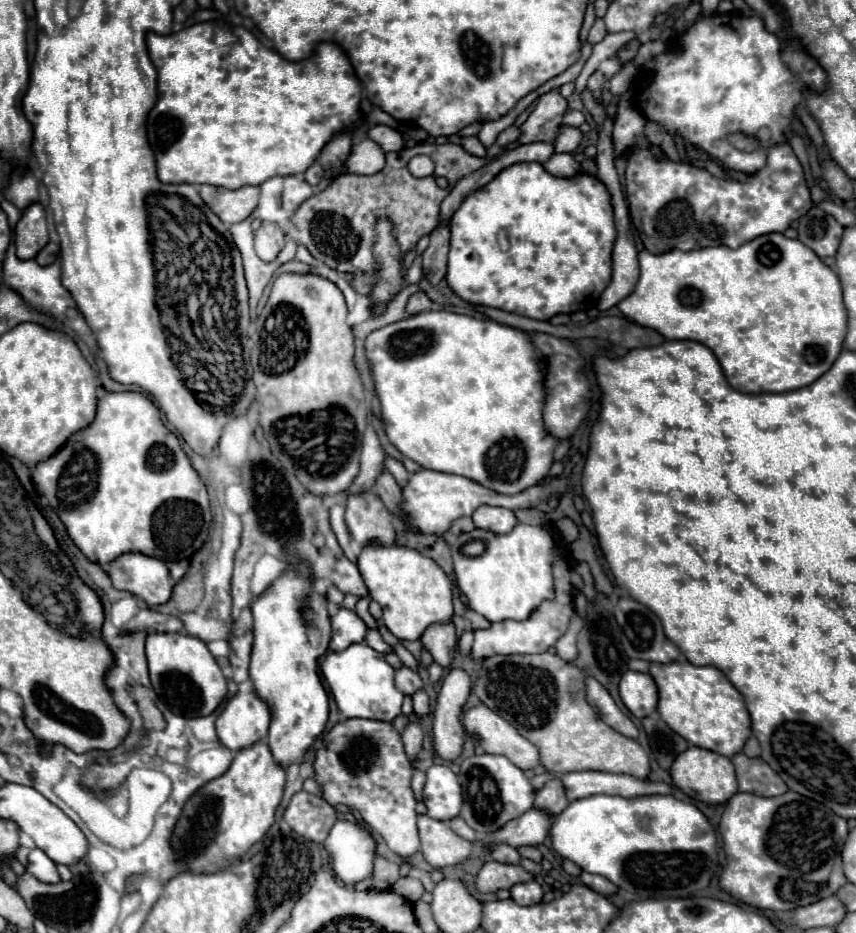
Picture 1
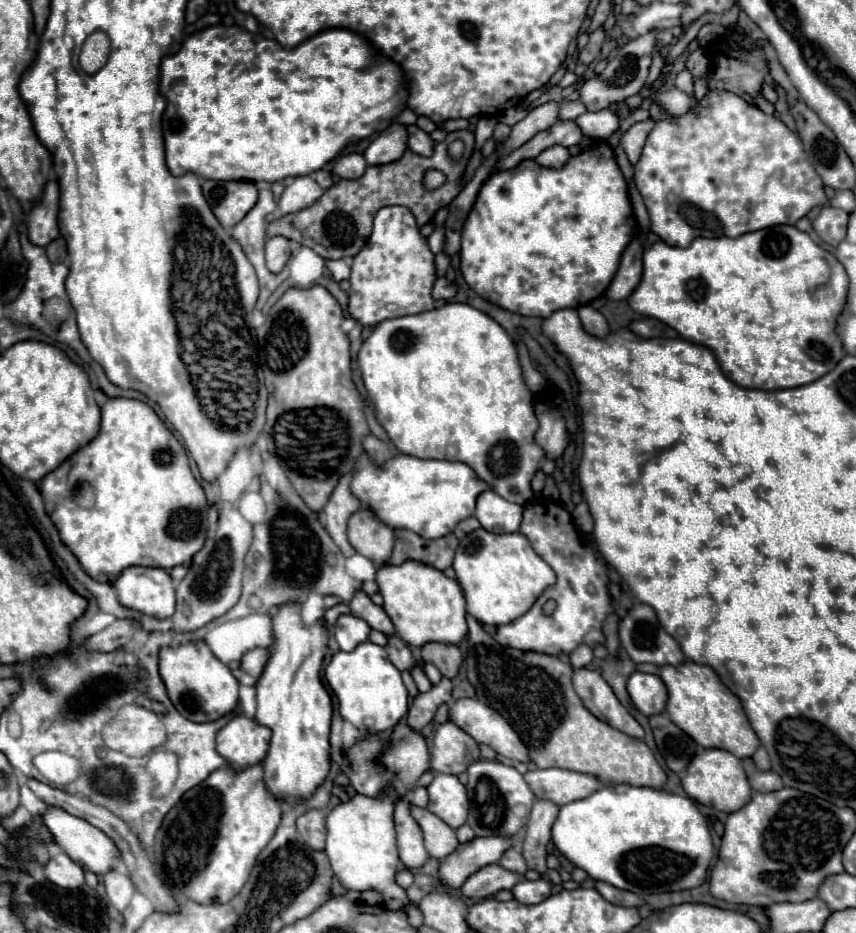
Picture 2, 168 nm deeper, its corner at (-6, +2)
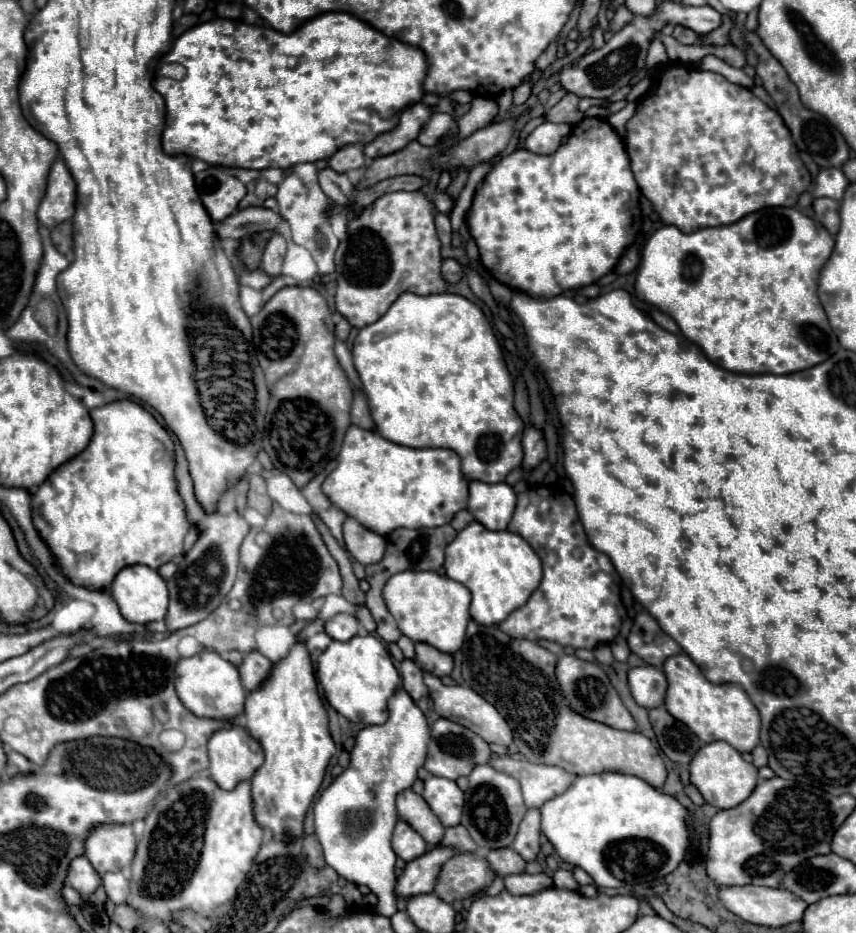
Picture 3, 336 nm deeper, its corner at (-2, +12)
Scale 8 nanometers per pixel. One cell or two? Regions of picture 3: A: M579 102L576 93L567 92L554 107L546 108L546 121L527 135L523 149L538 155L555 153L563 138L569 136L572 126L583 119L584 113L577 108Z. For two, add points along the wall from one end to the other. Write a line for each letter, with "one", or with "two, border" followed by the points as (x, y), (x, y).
A: two, border (546, 120), (566, 122), (571, 126)

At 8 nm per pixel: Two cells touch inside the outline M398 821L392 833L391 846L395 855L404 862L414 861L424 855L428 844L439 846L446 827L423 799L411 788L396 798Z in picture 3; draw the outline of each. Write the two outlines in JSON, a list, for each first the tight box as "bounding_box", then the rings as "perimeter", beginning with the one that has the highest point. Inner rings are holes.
[{"bounding_box":[396,788,446,846],"perimeter":[[[407,788],[396,798],[397,816],[419,833],[426,843],[439,846],[446,827],[435,818],[435,814],[423,799],[411,788]]]},{"bounding_box":[391,818,428,862],"perimeter":[[[398,818],[392,833],[391,846],[404,862],[414,861],[428,850],[428,843],[408,823]]]}]

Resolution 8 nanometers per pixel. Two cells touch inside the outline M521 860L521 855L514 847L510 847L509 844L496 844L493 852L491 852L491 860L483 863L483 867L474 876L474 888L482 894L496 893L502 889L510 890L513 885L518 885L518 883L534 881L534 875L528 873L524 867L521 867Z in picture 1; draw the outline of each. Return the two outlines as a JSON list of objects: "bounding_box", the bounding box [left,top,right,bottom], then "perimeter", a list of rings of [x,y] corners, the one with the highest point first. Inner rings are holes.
[{"bounding_box":[491,844,522,865],"perimeter":[[[496,844],[491,852],[491,860],[498,863],[520,865],[522,857],[517,849],[510,847],[509,844]]]},{"bounding_box":[474,861,534,893],"perimeter":[[[487,861],[474,876],[474,885],[479,893],[496,893],[502,889],[510,890],[513,885],[534,881],[534,875],[528,873],[524,867],[517,864]]]}]

